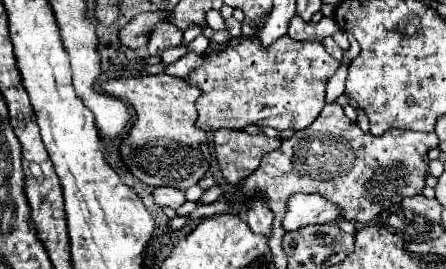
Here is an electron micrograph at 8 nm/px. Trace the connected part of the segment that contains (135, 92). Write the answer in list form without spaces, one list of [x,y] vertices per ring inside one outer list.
[[[161,72],[155,76],[129,76],[109,80],[103,84],[103,90],[109,96],[127,100],[135,110],[135,122],[119,144],[121,160],[135,178],[153,188],[171,186],[177,190],[187,190],[207,174],[211,152],[205,132],[195,126],[195,102],[201,96],[197,86],[189,86],[181,78]]]

